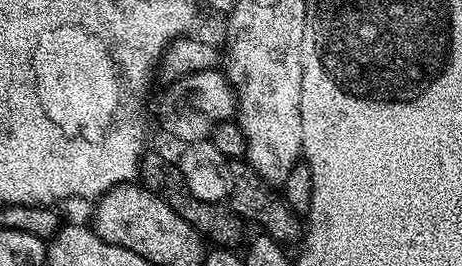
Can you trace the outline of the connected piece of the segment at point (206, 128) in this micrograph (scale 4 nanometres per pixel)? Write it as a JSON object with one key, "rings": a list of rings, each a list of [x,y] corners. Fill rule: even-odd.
{"rings":[[[220,70],[195,71],[182,74],[180,78],[169,87],[169,92],[161,99],[161,123],[177,139],[182,139],[182,144],[200,143],[208,140],[212,131],[220,122],[232,120],[237,111],[237,96],[234,87],[229,83]]]}

